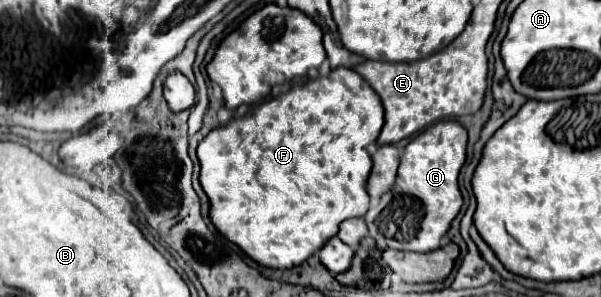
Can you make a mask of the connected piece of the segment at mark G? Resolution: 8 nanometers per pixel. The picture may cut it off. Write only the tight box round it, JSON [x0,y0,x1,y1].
[365,120,467,252]

